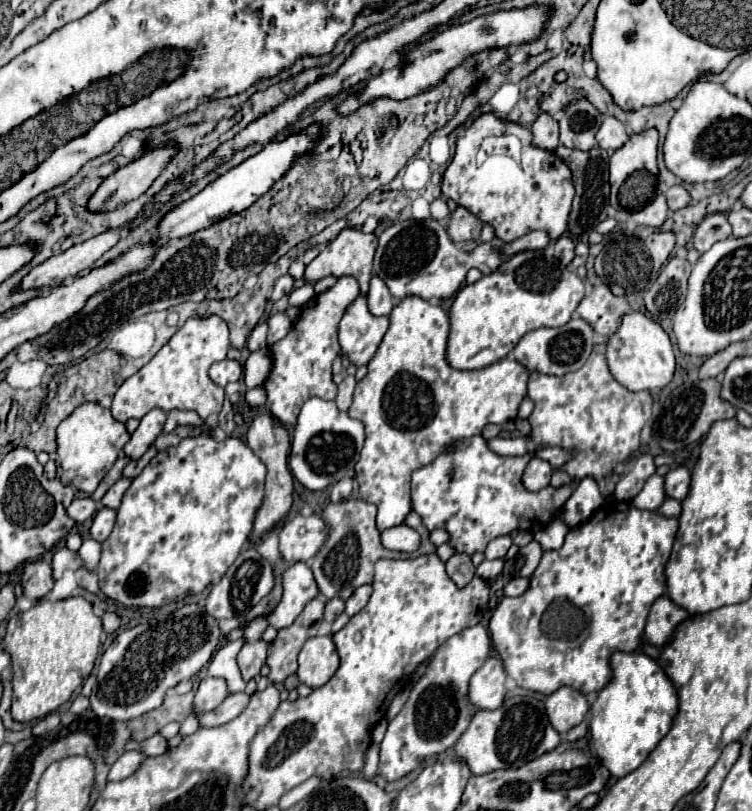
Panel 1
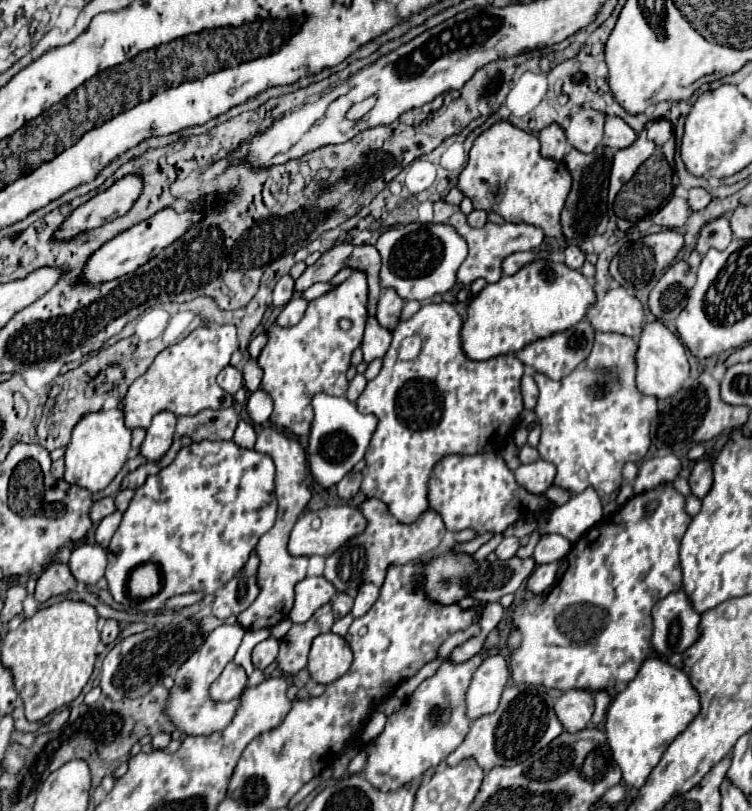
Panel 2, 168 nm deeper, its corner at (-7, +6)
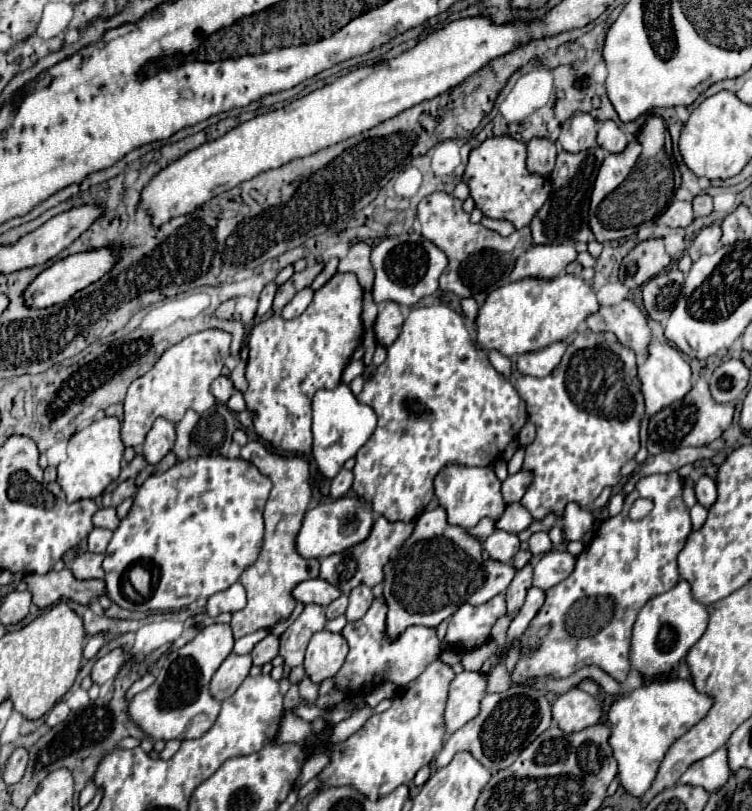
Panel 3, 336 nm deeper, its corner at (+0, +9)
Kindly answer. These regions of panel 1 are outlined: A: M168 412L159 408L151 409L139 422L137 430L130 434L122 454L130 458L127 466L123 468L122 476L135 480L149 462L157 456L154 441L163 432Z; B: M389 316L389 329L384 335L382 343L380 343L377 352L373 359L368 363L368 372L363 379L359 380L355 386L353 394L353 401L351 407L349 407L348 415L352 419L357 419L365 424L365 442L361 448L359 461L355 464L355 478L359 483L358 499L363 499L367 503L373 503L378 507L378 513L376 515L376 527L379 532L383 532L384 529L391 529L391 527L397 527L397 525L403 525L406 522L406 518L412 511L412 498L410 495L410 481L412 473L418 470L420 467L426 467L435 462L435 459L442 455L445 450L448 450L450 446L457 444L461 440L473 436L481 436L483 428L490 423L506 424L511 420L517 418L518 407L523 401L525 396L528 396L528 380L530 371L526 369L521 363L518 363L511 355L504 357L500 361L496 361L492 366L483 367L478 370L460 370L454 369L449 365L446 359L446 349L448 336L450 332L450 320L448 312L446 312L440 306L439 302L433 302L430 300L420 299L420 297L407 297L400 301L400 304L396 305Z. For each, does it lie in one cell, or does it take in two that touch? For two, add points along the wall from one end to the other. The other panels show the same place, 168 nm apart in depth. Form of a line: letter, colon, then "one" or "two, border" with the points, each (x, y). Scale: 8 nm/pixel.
A: two, border (153, 446), (140, 458), (130, 460)
B: one

